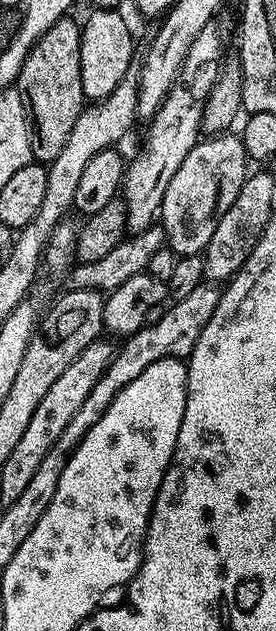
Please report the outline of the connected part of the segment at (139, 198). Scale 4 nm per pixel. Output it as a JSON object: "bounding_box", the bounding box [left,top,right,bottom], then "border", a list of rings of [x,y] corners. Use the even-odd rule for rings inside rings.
{"bounding_box":[121,20,226,235],"border":[[[220,20],[205,24],[205,28],[202,28],[190,44],[188,54],[181,63],[164,102],[149,119],[151,127],[147,130],[143,151],[132,162],[130,159],[121,187],[121,197],[127,209],[127,229],[132,235],[140,234],[142,230],[156,225],[159,209],[165,200],[165,188],[169,188],[169,180],[173,180],[177,168],[181,168],[181,160],[185,160],[195,143],[200,141],[209,92],[213,92],[225,69],[223,49],[226,46],[226,24]]]}

